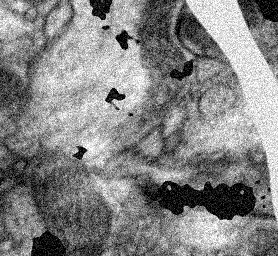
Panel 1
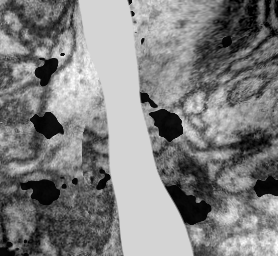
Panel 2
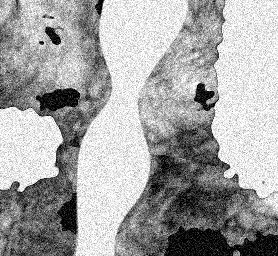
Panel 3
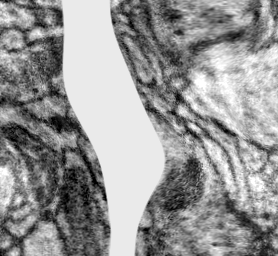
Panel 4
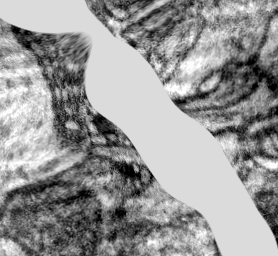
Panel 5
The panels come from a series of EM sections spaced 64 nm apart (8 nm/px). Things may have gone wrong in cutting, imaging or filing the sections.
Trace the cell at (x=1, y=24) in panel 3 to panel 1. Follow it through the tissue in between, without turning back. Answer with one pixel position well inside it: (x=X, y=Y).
(x=58, y=22)

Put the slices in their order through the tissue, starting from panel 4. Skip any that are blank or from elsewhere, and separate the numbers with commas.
4, 3, 2, 1, 5

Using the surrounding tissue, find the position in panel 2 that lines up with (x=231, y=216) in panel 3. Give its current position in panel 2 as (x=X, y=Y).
(x=263, y=215)

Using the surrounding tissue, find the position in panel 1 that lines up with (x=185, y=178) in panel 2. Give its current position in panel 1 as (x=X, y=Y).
(x=134, y=199)

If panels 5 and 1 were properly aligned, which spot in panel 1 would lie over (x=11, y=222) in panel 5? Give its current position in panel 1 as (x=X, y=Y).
(x=41, y=186)

